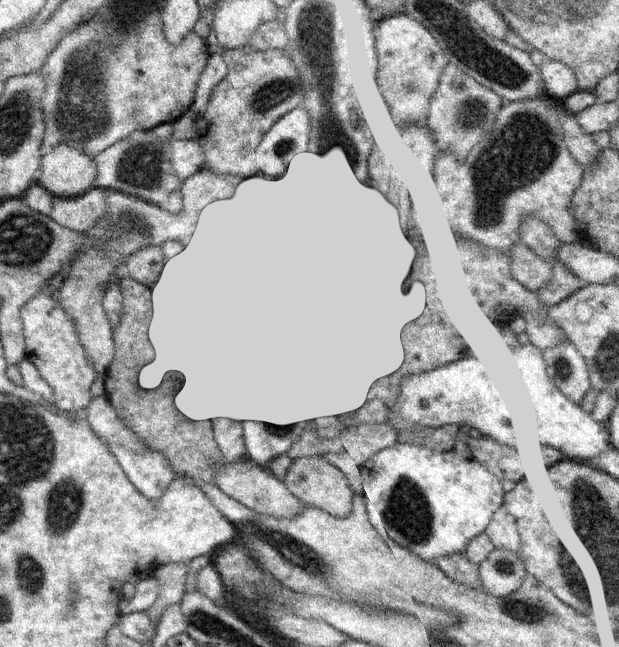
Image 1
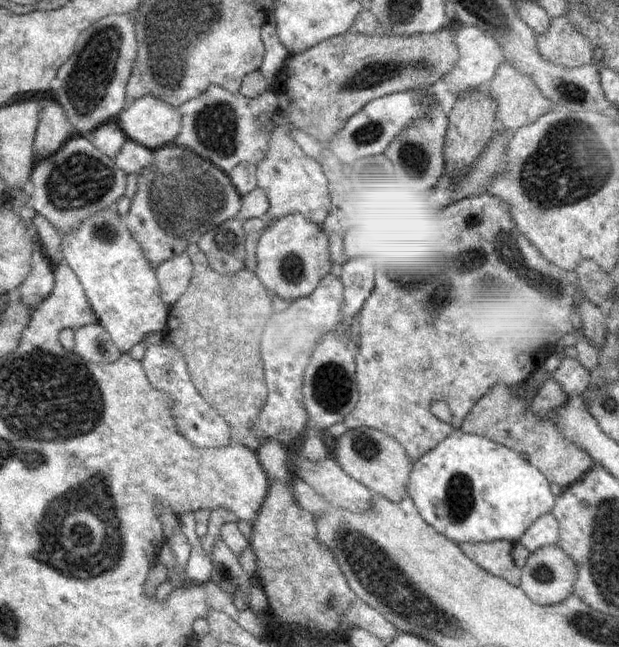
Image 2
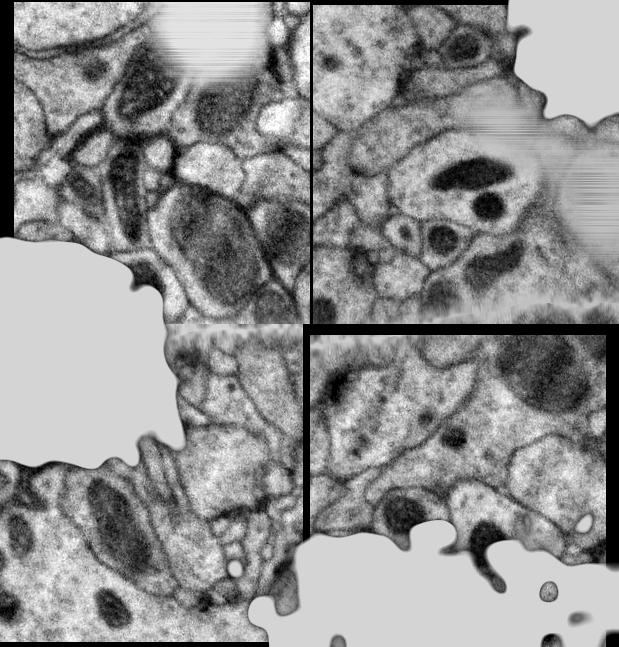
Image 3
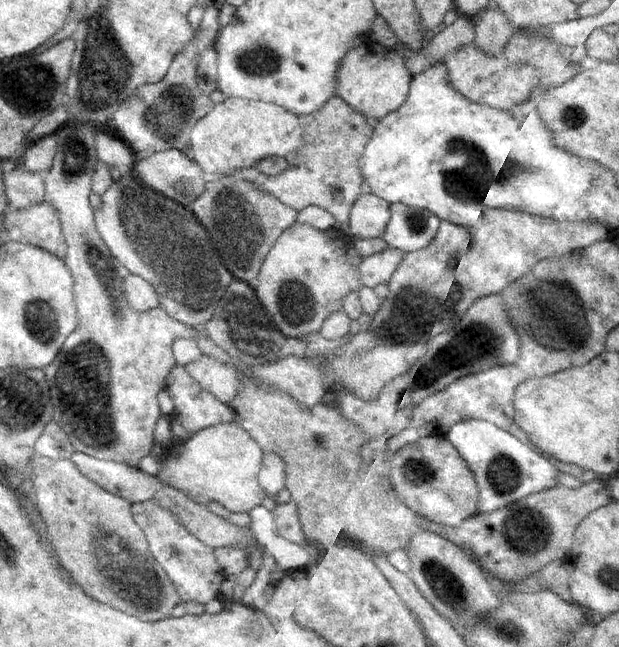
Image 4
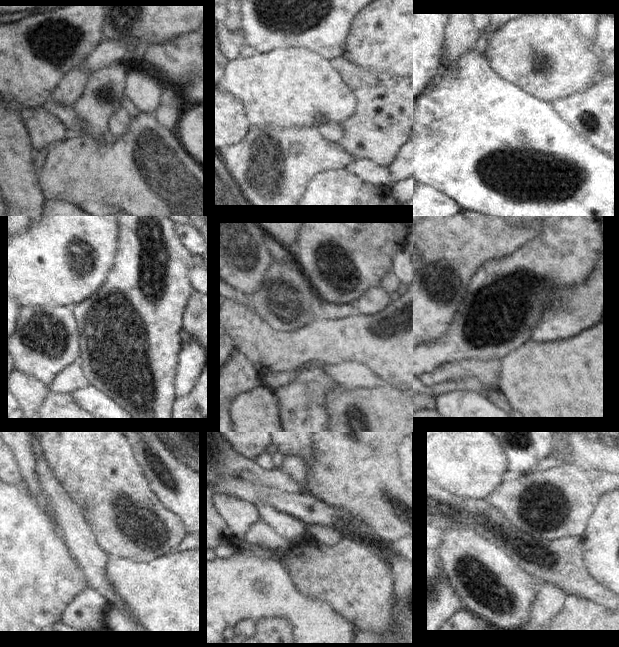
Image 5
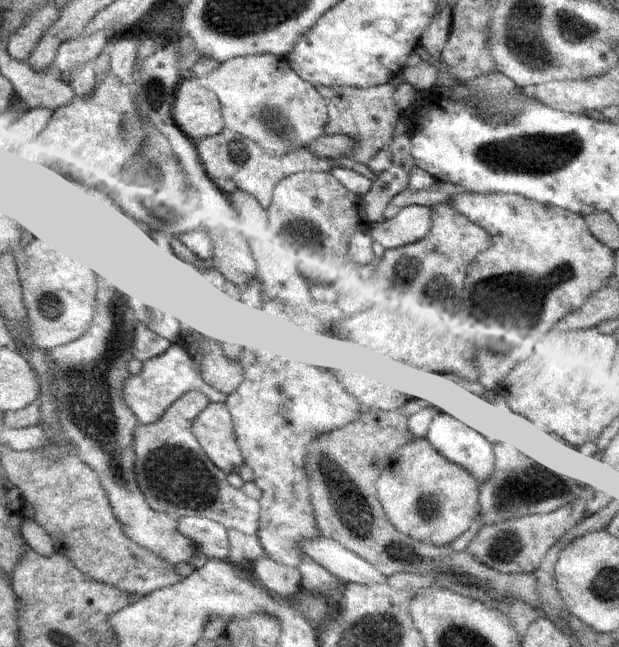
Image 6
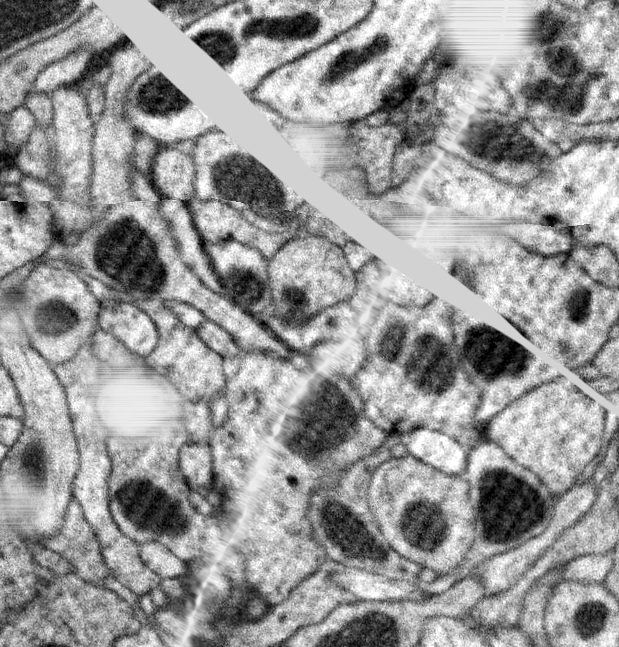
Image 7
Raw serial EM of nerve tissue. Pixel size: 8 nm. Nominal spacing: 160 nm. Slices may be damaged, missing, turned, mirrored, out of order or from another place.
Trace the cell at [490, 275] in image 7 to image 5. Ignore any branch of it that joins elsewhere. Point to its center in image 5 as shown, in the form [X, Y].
[507, 298]

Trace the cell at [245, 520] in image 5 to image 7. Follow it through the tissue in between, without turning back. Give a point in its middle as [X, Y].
[156, 556]

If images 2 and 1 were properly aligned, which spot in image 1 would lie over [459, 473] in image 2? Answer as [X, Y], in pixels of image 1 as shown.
[416, 474]

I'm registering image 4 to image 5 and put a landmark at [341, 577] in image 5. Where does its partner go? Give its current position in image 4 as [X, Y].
[347, 596]

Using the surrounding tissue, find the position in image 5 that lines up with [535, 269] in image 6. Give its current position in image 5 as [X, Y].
[546, 266]

